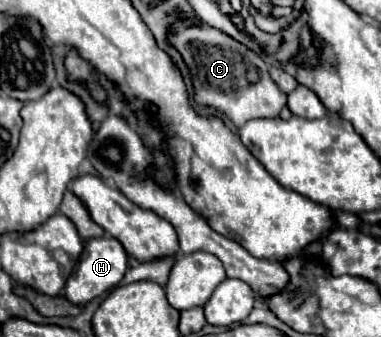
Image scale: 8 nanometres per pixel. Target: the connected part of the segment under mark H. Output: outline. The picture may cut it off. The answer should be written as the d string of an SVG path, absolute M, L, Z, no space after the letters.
M103 236L103 238L93 238L85 244L85 250L81 254L79 264L75 266L71 278L67 280L67 300L71 304L87 304L89 300L101 296L103 292L107 292L109 288L117 286L123 278L123 274L127 272L127 252L121 246L119 240L115 240L113 236Z

